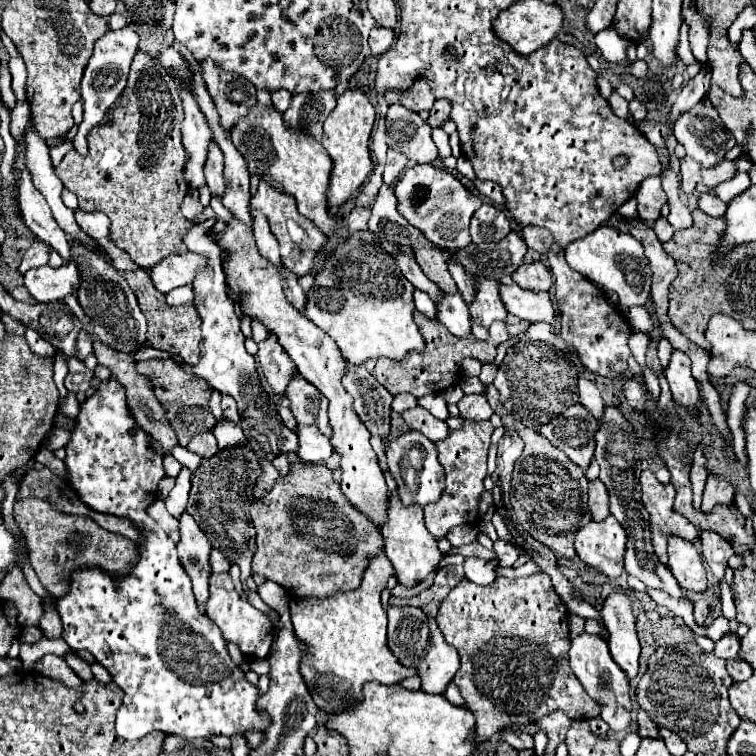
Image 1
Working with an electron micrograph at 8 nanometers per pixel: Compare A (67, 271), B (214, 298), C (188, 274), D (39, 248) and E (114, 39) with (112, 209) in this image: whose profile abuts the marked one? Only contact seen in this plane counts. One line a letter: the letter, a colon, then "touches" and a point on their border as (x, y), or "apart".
A: apart
B: touches (185, 236)
C: touches (167, 256)
D: apart
E: touches (107, 108)

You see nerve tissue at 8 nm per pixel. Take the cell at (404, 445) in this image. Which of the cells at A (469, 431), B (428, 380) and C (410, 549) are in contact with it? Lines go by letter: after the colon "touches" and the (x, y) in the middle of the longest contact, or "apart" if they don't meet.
A: touches (444, 478)
B: apart
C: touches (406, 505)

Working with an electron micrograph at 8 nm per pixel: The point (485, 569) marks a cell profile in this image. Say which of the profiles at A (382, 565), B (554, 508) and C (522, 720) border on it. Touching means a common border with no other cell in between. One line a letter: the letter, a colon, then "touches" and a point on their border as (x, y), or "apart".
A: apart
B: apart
C: touches (479, 583)

